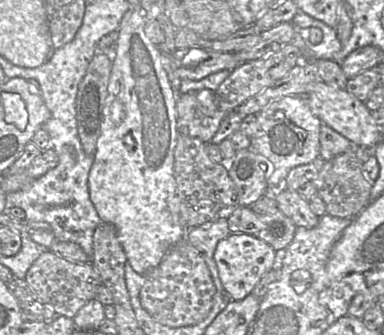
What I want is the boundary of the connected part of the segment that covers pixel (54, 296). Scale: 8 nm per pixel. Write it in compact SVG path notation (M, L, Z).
M52 251L42 253L29 268L25 280L43 305L51 306L58 316L74 319L76 314L95 299L102 284L97 270L91 262L76 263Z

